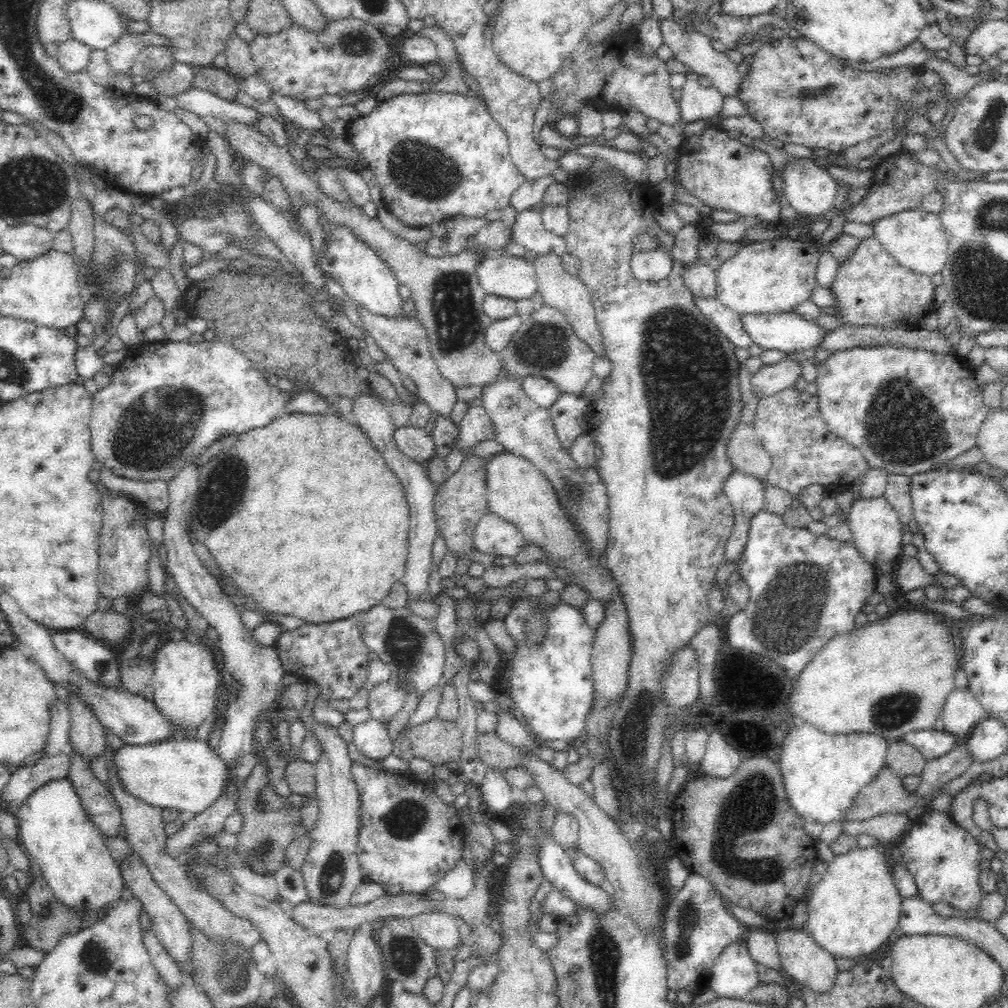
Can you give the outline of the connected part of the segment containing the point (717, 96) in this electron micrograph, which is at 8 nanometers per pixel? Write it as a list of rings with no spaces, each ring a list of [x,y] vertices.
[[[694,71],[685,74],[686,82],[681,87],[682,96],[678,100],[680,118],[687,122],[708,118],[719,124],[722,120],[722,98],[724,95],[712,85],[704,87],[698,83],[699,75]]]

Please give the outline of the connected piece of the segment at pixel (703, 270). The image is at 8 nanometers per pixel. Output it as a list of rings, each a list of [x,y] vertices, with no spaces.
[[[698,259],[684,263],[682,280],[694,296],[702,298],[716,297],[716,275],[706,261]]]

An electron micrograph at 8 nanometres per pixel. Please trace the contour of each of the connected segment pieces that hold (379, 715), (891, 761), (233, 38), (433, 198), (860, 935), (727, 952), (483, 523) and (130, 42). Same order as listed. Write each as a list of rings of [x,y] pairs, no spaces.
[[[384,681],[369,687],[370,718],[387,724],[400,712],[409,694],[402,685]]]
[[[900,740],[891,741],[886,750],[885,766],[896,776],[921,774],[927,760],[922,753],[911,744]]]
[[[234,30],[231,31],[228,40],[226,40],[224,53],[227,58],[227,65],[224,69],[236,78],[242,80],[248,75],[256,73],[248,41],[236,35]]]
[[[471,90],[467,93],[442,93],[440,91],[401,93],[394,97],[384,99],[384,101],[380,101],[378,106],[376,106],[368,116],[362,116],[348,122],[348,128],[347,137],[351,140],[352,145],[354,145],[354,149],[368,161],[368,168],[372,170],[374,176],[376,176],[378,180],[378,184],[380,184],[382,206],[392,212],[398,220],[412,228],[428,227],[433,222],[448,220],[454,218],[457,214],[471,217],[483,217],[488,210],[504,210],[506,206],[509,206],[512,193],[517,188],[520,188],[520,185],[525,181],[524,175],[518,171],[518,168],[516,168],[516,165],[511,159],[506,132],[492,118],[490,111],[486,107],[486,103]]]
[[[884,845],[858,846],[848,854],[835,856],[807,900],[809,918],[804,930],[834,957],[862,960],[860,956],[871,954],[886,943],[899,924],[903,898],[894,885]]]
[[[738,939],[734,944],[730,944],[728,948],[724,948],[724,952],[716,958],[714,967],[711,970],[709,980],[709,988],[716,992],[716,997],[732,997],[736,999],[744,999],[759,982],[756,962],[750,957],[746,939]]]
[[[488,511],[476,523],[473,539],[475,548],[488,554],[491,559],[498,556],[514,557],[522,552],[527,542],[516,525],[492,511]]]
[[[154,31],[142,34],[124,32],[114,44],[110,44],[105,49],[108,65],[112,72],[128,75],[130,68],[134,64],[136,57],[141,53],[142,48],[148,45],[163,46],[172,48],[171,41],[162,34],[156,34]]]

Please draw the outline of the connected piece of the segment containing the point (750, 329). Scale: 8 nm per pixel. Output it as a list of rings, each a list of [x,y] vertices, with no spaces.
[[[794,311],[779,313],[760,313],[741,315],[742,325],[745,332],[751,337],[753,343],[762,347],[762,349],[776,349],[780,352],[791,354],[800,353],[804,350],[815,350],[821,346],[821,343],[827,336],[827,331],[816,323],[816,320],[804,318],[804,316]]]

